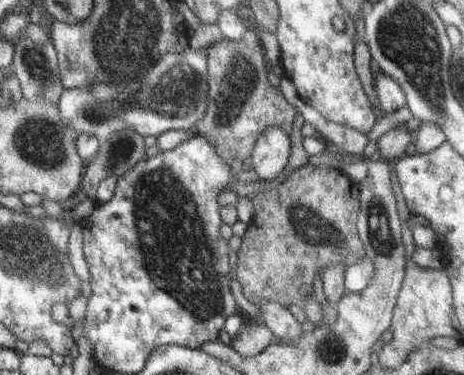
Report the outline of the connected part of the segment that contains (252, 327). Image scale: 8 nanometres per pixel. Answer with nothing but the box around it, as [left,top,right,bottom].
[231,322,273,357]

